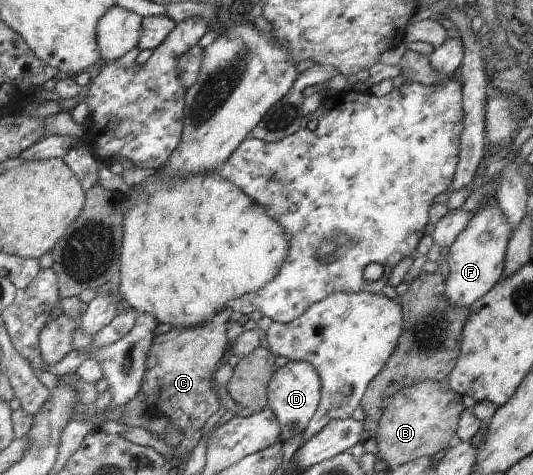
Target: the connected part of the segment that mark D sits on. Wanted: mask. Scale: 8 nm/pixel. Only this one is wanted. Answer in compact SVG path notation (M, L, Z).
M289 361L275 374L268 388L269 409L278 417L282 426L282 440L304 434L320 409L322 378L309 362Z

